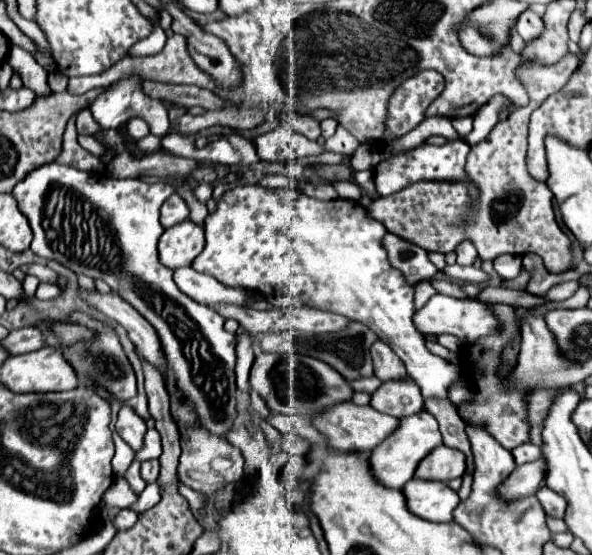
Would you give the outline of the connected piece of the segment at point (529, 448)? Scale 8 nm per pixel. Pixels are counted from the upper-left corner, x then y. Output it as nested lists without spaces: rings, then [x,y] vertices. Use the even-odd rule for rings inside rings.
[[[523,443],[519,447],[515,447],[513,451],[513,459],[517,465],[523,465],[523,463],[529,463],[529,461],[535,461],[541,457],[541,449],[533,443]]]

